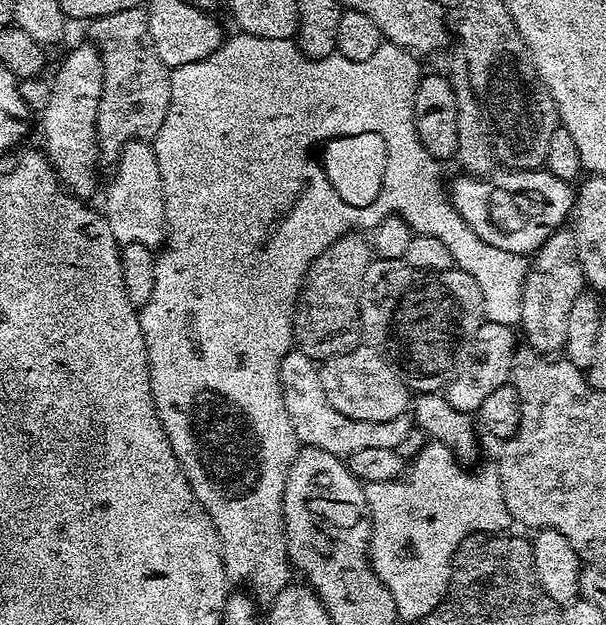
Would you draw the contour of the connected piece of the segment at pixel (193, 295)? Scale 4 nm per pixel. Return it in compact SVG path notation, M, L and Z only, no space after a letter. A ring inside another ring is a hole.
M233 33L230 39L228 36L222 42L218 51L211 53L211 57L203 57L203 61L191 61L191 65L179 65L172 68L167 75L169 104L161 127L151 139L164 203L163 246L156 252L153 261L155 285L151 288L151 297L147 297L147 301L139 308L149 367L149 392L161 428L179 461L181 472L187 477L197 504L203 508L205 516L215 529L221 546L226 580L230 584L242 583L249 587L248 594L257 603L261 602L261 605L268 605L275 593L279 593L279 589L283 589L291 581L291 564L285 548L285 525L281 521L281 491L285 487L285 474L295 454L295 440L291 421L287 421L287 413L283 409L277 373L281 358L294 346L293 304L297 301L297 292L301 289L305 270L313 259L319 257L319 253L323 253L323 249L327 249L327 245L331 245L339 237L358 229L372 229L389 216L397 215L409 226L410 231L443 241L443 245L447 245L451 252L454 264L475 277L479 293L483 293L483 309L488 322L513 327L521 321L521 289L525 274L529 271L530 260L524 255L507 253L479 241L466 226L461 215L454 210L446 192L445 195L441 192L442 164L425 152L417 139L413 124L413 94L419 78L416 61L418 62L411 57L410 52L402 51L388 41L382 42L381 48L371 53L367 61L347 61L340 57L306 59L297 51L294 42ZM349 131L369 131L369 175L365 175L365 191L361 191L361 203L369 203L369 207L345 207L341 199L333 199L333 191L329 191L329 183L321 179L321 171L317 171L317 167L313 167L313 163L305 159L305 147L309 147L313 139L325 139L325 135L349 135Z

